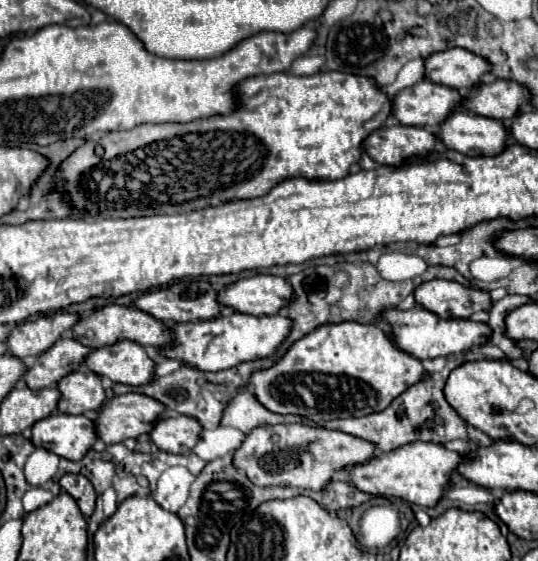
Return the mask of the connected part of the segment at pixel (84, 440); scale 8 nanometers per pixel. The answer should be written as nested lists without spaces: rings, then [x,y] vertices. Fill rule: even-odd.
[[[55,413],[33,425],[33,443],[69,461],[79,461],[97,441],[95,421],[85,415]]]

